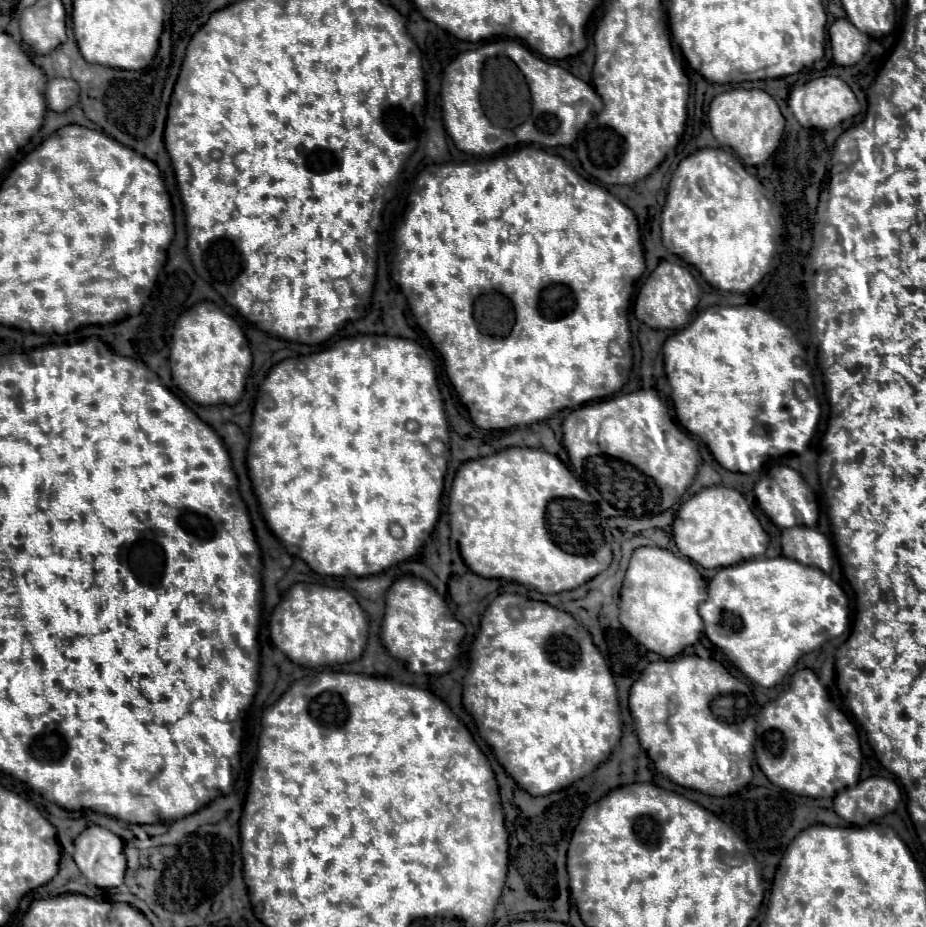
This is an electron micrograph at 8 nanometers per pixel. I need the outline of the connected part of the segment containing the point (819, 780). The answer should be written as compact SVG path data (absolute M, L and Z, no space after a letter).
M798 670L792 678L800 678L804 682L800 682L800 686L796 686L792 694L786 692L778 700L768 702L758 716L758 740L754 746L756 762L774 786L780 786L782 790L794 792L798 796L828 798L842 788L850 788L859 782L862 752L858 733L848 715L835 706L828 691L812 670Z

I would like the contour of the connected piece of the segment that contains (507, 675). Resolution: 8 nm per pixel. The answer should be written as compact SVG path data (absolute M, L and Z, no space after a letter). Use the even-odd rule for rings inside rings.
M500 594L484 612L482 622L480 622L480 634L476 636L474 644L472 644L472 654L470 654L470 667L466 676L464 676L464 692L462 692L462 702L464 708L472 716L475 724L468 728L475 742L483 751L483 746L490 746L495 756L498 756L500 764L504 766L504 770L516 780L516 784L520 788L524 788L526 792L530 792L532 796L546 796L550 792L562 790L566 786L570 786L572 782L584 778L586 774L590 774L592 770L596 770L596 764L602 764L612 748L618 744L620 736L622 736L622 728L620 728L620 708L618 708L618 698L616 698L616 684L614 678L610 676L610 668L604 662L600 650L592 644L592 638L588 634L588 630L578 624L568 612L558 610L546 602L536 602L536 600L528 600L524 596L518 594ZM477 735L482 741L477 742Z

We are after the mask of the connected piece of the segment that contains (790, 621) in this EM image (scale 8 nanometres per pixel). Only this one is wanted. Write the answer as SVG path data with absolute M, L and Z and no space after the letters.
M784 556L756 558L740 562L738 566L734 564L720 568L710 580L708 600L698 606L698 612L704 620L704 632L708 640L718 646L727 660L748 680L766 688L776 686L804 654L840 636L850 624L848 598L844 590L820 568L810 568Z

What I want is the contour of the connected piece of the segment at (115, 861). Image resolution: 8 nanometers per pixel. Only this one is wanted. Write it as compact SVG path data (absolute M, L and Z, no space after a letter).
M90 826L76 838L74 862L98 888L116 888L124 880L126 856L122 840L108 828Z

